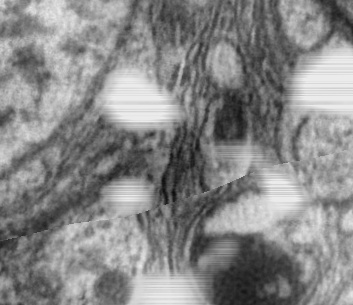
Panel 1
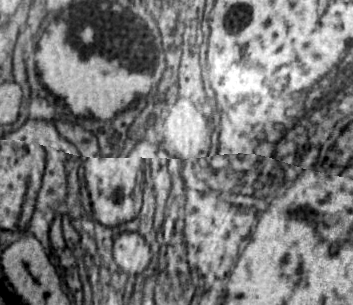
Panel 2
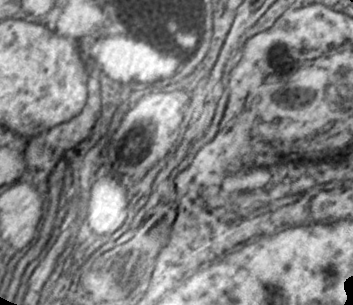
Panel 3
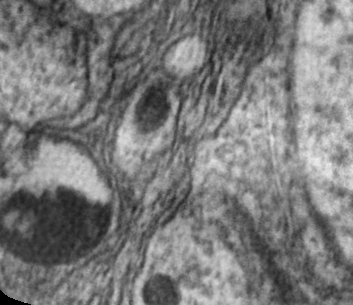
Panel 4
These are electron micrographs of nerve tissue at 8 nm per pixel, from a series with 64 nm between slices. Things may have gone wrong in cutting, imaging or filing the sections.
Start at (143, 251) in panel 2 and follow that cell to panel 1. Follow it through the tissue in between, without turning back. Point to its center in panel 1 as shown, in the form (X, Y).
(224, 64)

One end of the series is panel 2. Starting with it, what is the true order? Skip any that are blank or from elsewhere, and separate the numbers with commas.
2, 4, 1, 3

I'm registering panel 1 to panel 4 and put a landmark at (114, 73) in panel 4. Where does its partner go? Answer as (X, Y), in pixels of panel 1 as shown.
(280, 105)

